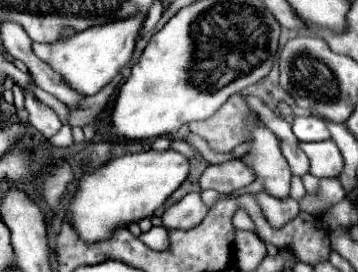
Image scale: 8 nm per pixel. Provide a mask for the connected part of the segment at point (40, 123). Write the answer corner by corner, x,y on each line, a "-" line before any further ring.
24,90
24,96
26,96
24,106
28,110
30,126
40,130
46,138
52,138
60,130
60,118
56,116
56,112
52,108
42,104
30,90

